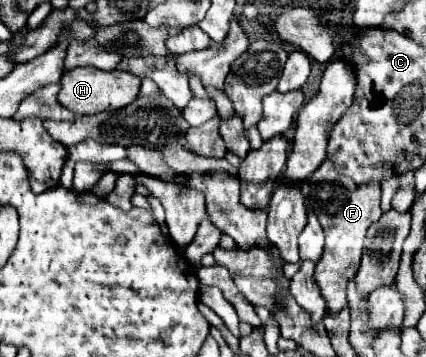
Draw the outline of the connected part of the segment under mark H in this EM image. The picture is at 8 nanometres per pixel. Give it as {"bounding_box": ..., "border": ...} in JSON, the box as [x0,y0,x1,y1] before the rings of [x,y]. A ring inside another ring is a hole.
{"bounding_box":[58,66,140,116],"border":[[[94,66],[64,72],[60,84],[62,84],[62,90],[58,94],[58,102],[64,108],[68,108],[80,116],[92,114],[94,110],[98,110],[98,114],[120,110],[120,108],[128,106],[130,102],[134,102],[138,96],[138,90],[140,90],[140,78],[138,76],[124,72],[124,70],[110,70],[110,72],[96,70]]]}

